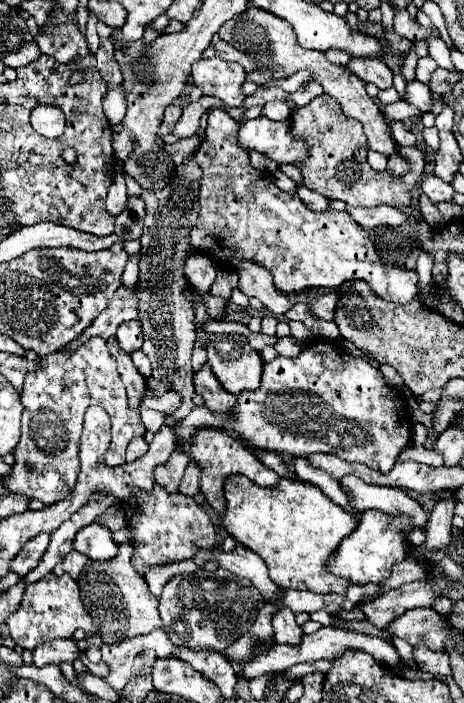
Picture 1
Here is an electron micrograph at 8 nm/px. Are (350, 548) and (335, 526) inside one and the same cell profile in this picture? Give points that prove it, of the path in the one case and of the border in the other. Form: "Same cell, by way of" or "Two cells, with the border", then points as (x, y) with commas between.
Two cells, with the border (327, 563), (330, 556), (334, 555), (334, 552), (338, 549), (341, 541), (350, 536), (354, 528), (357, 528), (360, 514)

